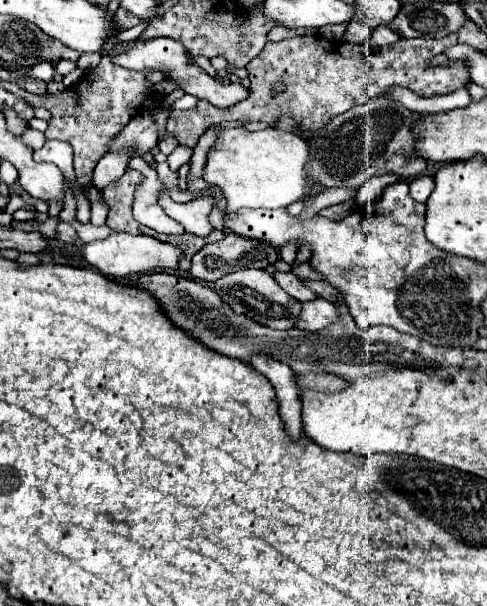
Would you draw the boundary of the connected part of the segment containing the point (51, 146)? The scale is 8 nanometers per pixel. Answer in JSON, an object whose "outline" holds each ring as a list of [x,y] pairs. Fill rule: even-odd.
{"outline":[[[47,140],[43,148],[33,152],[35,162],[51,162],[63,172],[65,180],[65,198],[73,196],[73,184],[75,184],[75,170],[73,170],[73,150],[67,142],[61,140]]]}

